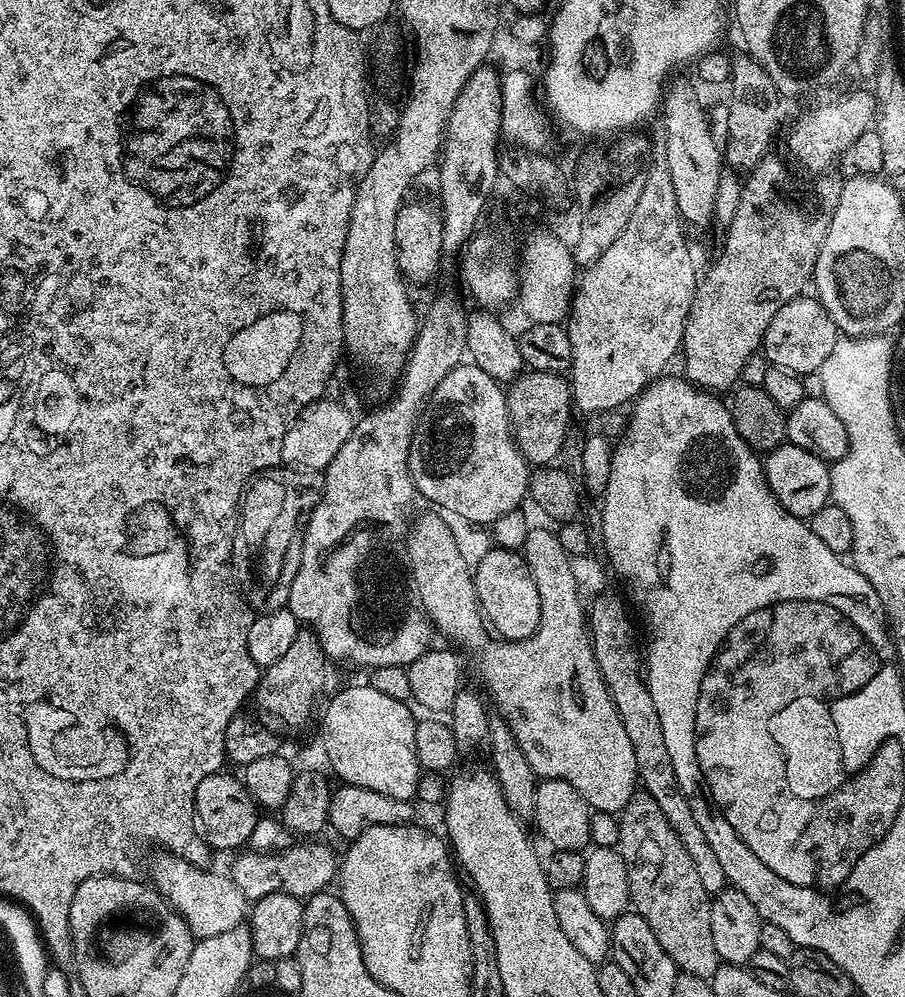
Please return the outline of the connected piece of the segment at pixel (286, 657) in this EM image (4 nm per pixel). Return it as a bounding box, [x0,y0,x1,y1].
[254,630,326,728]

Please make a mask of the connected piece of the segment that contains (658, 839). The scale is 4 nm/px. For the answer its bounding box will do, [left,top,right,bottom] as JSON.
[618,790,721,981]

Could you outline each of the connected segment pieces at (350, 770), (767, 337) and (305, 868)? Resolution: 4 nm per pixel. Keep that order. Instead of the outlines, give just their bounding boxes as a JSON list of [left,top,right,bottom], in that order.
[[322,686,422,801],[762,294,838,376],[230,842,338,902]]

